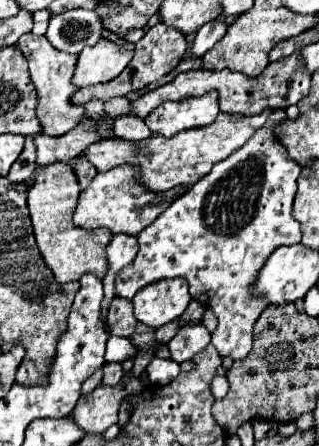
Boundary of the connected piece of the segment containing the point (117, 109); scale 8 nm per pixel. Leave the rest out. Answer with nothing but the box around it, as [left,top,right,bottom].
[105,98,129,114]

